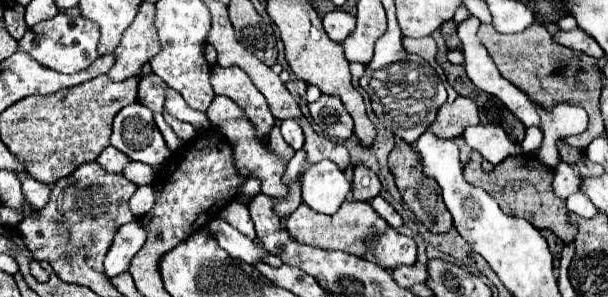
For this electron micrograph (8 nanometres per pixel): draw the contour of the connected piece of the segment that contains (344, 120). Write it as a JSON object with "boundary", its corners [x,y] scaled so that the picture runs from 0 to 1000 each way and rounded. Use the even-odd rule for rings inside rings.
{"boundary":[[[526,320],[516,347],[507,354],[513,407],[543,461],[553,468],[576,468],[579,461],[579,394],[559,347],[559,333],[546,320]]]}

